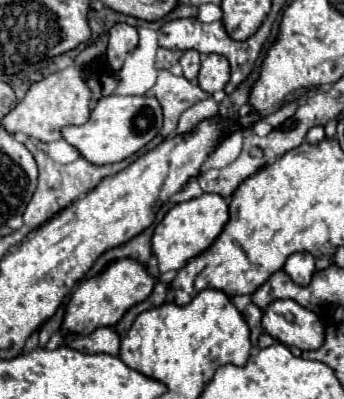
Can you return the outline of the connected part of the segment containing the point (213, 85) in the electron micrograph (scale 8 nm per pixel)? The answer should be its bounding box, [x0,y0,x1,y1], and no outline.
[199,53,231,93]

